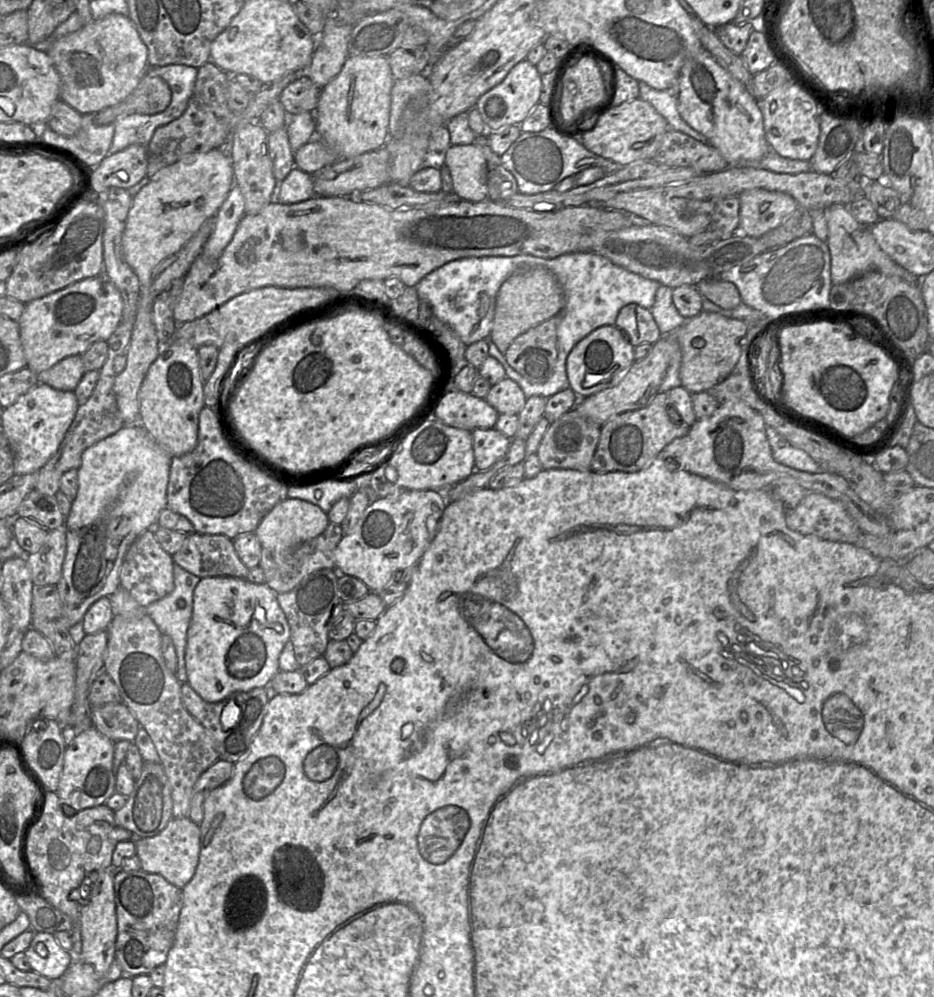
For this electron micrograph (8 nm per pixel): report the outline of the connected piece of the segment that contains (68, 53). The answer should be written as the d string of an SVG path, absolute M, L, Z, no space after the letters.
M113 13L55 41L47 54L60 76L59 99L81 115L96 114L126 99L148 71L148 50L128 16Z

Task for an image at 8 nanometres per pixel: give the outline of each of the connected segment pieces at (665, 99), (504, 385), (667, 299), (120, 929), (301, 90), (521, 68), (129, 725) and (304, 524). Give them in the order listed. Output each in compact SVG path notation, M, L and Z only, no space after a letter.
M639 82L642 100L651 104L654 109L667 121L669 129L682 132L701 143L708 144L707 138L691 128L680 116L676 101L670 90L656 90L645 82Z
M508 377L491 386L485 399L499 414L507 415L518 415L527 400L521 387Z
M661 285L655 294L655 302L650 311L661 335L675 333L686 321L672 300L672 288Z
M113 871L117 937L115 958L124 975L135 977L150 974L166 962L173 945L182 908L182 889L168 882L163 876L145 871Z
M303 75L282 91L279 101L288 114L314 113L321 90L307 75Z
M526 59L517 63L496 86L481 95L475 108L479 111L488 131L496 132L510 125L521 124L540 103L541 75L535 65Z
M109 703L91 708L92 725L113 742L133 742L140 724L125 703Z
M287 498L274 506L261 520L255 535L262 549L270 551L282 576L293 576L293 550L303 542L309 541L325 531L329 524L327 513L318 506L297 498Z

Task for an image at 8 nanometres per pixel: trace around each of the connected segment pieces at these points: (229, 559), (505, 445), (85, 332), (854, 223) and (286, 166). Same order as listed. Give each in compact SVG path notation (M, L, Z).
M192 532L175 554L175 564L199 577L226 576L245 579L248 568L237 556L233 541L224 535Z
M477 428L472 431L475 470L491 468L508 451L511 440L496 428Z
M104 275L81 280L27 303L19 321L26 367L38 375L66 357L82 356L97 341L107 342L120 324L122 313L121 294Z
M834 204L826 209L828 223L827 244L831 255L832 284L842 284L868 271L879 271L897 276L909 283L917 283L918 277L892 260L878 245L870 227L858 222L845 205Z
M287 128L268 133L267 146L273 164L273 174L280 183L295 167L294 151L289 143Z

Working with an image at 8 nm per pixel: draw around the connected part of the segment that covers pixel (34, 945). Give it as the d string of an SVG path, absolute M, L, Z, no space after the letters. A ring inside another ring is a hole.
M36 932L24 953L32 971L50 980L61 978L72 963L71 951L63 949L51 933Z

